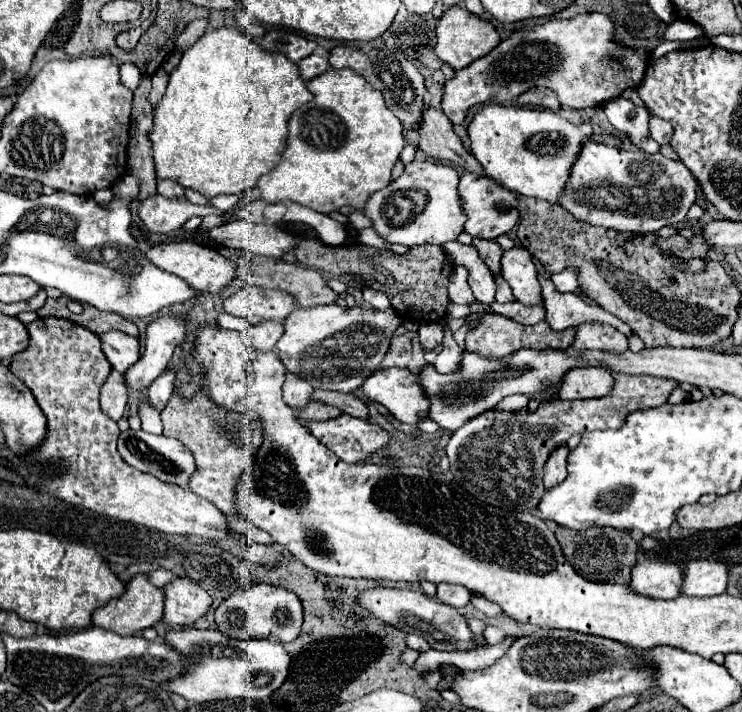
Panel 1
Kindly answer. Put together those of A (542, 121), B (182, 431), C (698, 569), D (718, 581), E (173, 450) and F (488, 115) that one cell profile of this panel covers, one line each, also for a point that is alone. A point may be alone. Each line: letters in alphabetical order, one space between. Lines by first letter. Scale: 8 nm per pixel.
A F
B
C D
E

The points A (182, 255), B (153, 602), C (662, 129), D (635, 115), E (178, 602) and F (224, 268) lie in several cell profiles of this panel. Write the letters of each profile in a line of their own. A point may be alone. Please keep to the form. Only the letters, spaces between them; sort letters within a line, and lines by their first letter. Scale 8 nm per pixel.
A F
B
C
D
E

